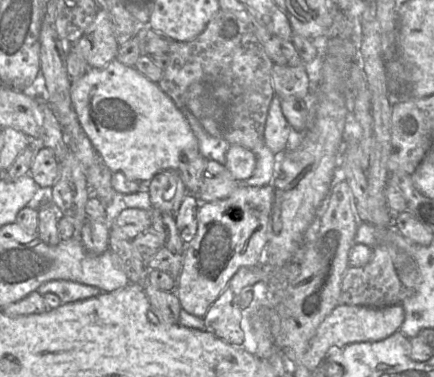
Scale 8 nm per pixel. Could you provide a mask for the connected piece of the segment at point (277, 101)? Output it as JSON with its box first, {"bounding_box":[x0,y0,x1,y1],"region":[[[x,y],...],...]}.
{"bounding_box":[264,96,294,153],"region":[[[275,96],[270,104],[264,132],[265,145],[274,153],[285,150],[294,130],[283,115],[281,98]]]}

